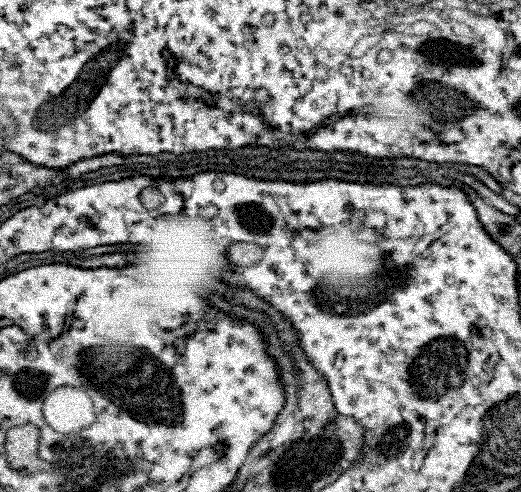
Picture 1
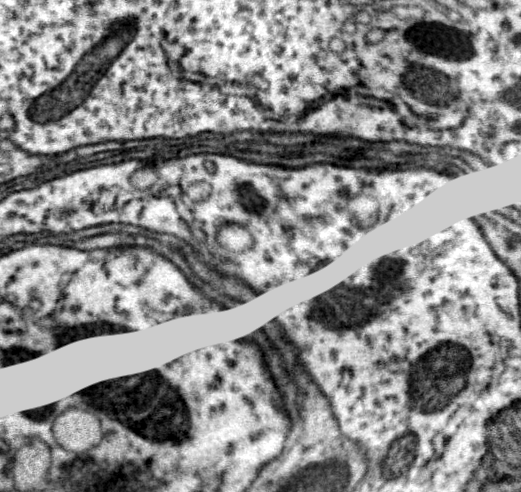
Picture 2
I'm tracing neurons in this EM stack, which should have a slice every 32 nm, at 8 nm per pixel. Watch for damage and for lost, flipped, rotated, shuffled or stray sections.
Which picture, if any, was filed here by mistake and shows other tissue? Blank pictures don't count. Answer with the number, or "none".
none

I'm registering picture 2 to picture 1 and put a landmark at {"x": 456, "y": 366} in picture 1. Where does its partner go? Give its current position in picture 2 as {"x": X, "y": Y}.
{"x": 459, "y": 373}

